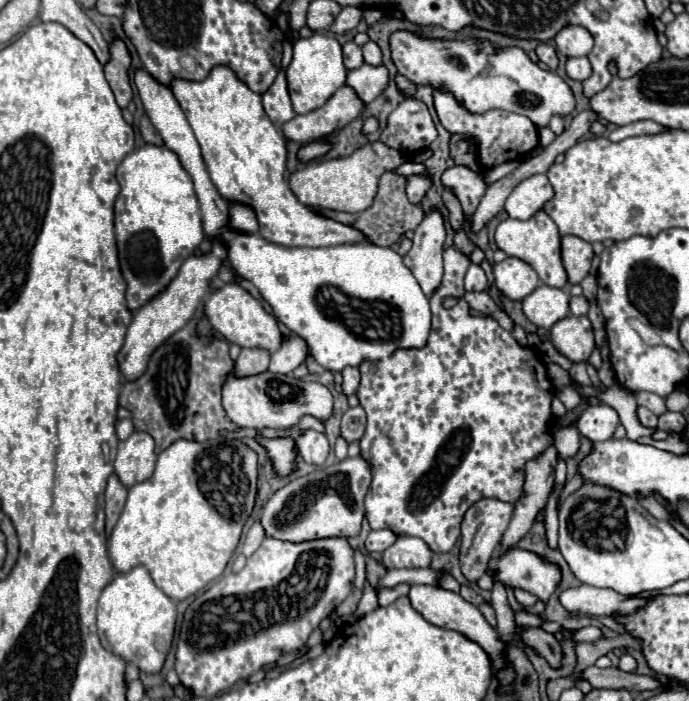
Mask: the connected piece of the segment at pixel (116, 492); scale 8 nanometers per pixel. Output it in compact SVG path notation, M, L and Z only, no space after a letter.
M112 474L108 478L108 486L106 486L106 538L110 538L114 524L118 522L118 516L124 508L128 490L120 484L118 476Z

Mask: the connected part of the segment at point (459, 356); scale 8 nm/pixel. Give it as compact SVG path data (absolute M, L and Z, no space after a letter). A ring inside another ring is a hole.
M454 246L444 250L444 278L440 288L436 290L436 294L430 298L430 306L432 306L432 332L428 338L428 344L420 350L412 348L412 350L396 350L394 356L390 356L384 362L364 362L360 364L360 374L362 374L362 382L358 388L358 398L360 398L360 406L366 410L368 414L368 426L366 426L366 440L370 442L370 462L372 462L372 484L370 490L366 494L366 518L370 522L370 526L374 530L378 528L390 528L392 532L400 534L408 534L408 536L416 536L422 538L428 548L432 552L450 552L452 546L456 544L456 540L460 538L460 522L464 512L482 496L496 496L500 500L512 500L512 504L520 498L520 488L524 484L524 460L530 460L532 456L536 456L536 452L544 452L544 448L548 448L548 444L552 444L552 432L548 428L548 420L552 416L552 396L554 396L554 388L546 376L546 366L538 360L538 362L530 362L530 358L538 358L538 354L532 348L524 348L520 346L512 332L504 330L494 318L490 316L472 316L470 308L464 300L464 274L470 266L470 258L466 254L462 254L460 250L456 250ZM446 298L456 298L456 306L452 308L444 308L442 302Z

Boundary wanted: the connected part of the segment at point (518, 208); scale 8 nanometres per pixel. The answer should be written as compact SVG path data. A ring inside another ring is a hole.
M534 174L512 190L510 198L506 200L504 210L508 212L510 218L528 220L538 210L542 210L544 204L552 200L552 196L554 196L554 188L548 182L546 174Z

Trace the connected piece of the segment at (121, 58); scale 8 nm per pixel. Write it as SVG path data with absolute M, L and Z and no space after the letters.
M114 38L110 42L110 60L104 64L104 72L120 108L126 108L128 102L132 100L132 86L128 78L130 62L132 62L132 56L126 48L126 42L120 38Z

